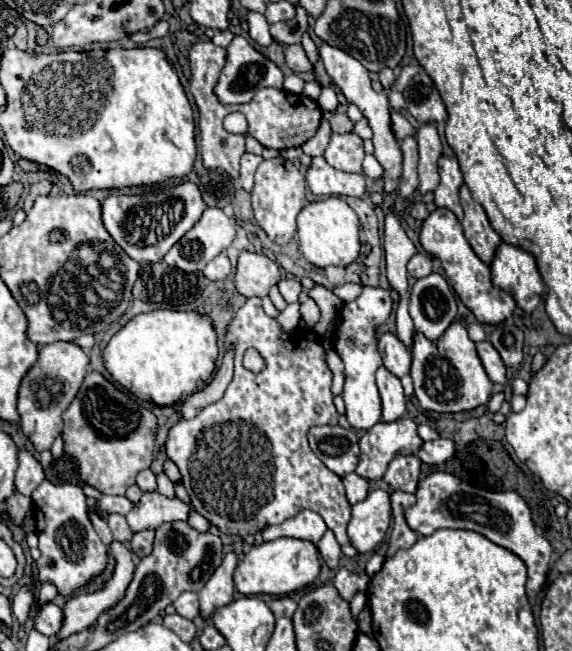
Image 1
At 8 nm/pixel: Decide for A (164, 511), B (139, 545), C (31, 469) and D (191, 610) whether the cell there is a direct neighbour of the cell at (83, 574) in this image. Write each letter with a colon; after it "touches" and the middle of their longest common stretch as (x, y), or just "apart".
A: apart
B: apart
C: touches (37, 486)
D: apart

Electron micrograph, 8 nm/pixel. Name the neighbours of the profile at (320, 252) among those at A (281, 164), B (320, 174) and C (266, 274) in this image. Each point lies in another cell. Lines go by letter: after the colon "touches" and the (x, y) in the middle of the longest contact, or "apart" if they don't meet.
A: touches (296, 217)
B: touches (327, 196)
C: apart

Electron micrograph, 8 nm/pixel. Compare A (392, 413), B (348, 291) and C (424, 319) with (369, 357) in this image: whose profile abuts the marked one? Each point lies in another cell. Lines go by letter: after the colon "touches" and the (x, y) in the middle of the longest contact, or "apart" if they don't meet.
A: touches (378, 391)
B: touches (356, 297)
C: apart

